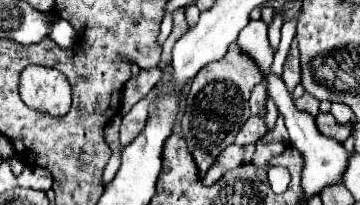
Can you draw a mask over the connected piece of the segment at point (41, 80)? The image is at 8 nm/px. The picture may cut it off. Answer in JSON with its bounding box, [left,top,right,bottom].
[19,66,71,116]

